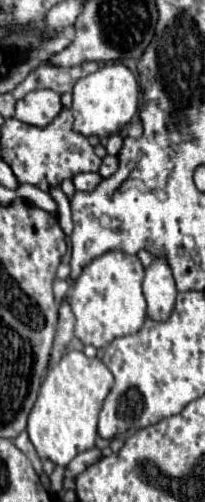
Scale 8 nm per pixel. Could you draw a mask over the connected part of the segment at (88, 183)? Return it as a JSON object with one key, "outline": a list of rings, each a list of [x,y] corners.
{"outline":[[[87,172],[87,174],[77,174],[73,178],[73,184],[77,190],[83,190],[83,192],[91,192],[97,188],[97,184],[101,182],[101,176],[99,174],[93,174],[93,172]]]}

